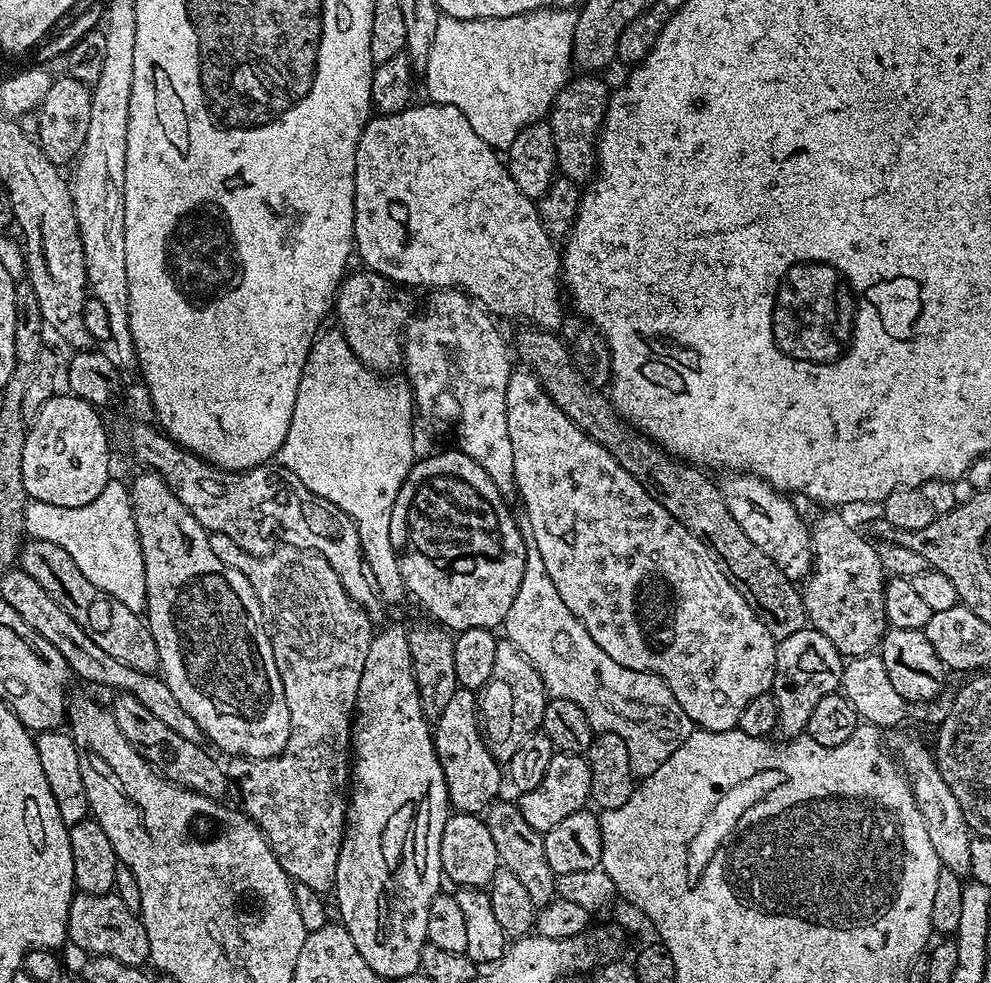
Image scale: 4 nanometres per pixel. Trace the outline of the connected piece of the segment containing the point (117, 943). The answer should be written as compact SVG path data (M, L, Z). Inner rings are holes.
M81 892L73 895L68 911L68 940L76 943L82 951L92 956L109 956L122 964L144 966L149 963L150 938L146 938L144 924L133 909L126 907L115 894L95 896Z

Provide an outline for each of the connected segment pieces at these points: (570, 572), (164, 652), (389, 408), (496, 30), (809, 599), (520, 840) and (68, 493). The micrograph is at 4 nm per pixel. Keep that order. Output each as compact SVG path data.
M531 370L513 371L510 382L506 386L506 426L510 426L510 447L514 449L515 491L520 492L524 499L524 512L528 515L528 524L532 527L530 538L537 544L542 554L542 563L546 566L550 579L554 581L554 590L558 590L558 598L566 602L566 610L574 614L586 626L590 638L614 658L622 666L639 672L652 672L660 676L670 686L678 706L682 706L685 714L692 719L697 729L706 732L725 732L739 725L742 710L750 706L754 698L763 692L771 692L772 684L777 680L776 649L778 641L768 633L766 626L756 617L756 611L748 605L748 600L738 594L738 590L728 580L728 575L716 564L716 558L708 551L708 545L694 538L675 520L661 504L631 476L602 445L598 445L570 420L551 401L543 389L539 378Z
M141 471L141 476L136 476L130 480L130 501L132 504L132 518L136 523L136 530L140 535L140 549L144 559L144 569L146 570L146 623L150 634L156 643L158 658L160 659L159 671L162 679L170 686L170 691L174 693L174 698L178 698L178 706L198 722L205 737L213 740L224 752L229 752L232 758L243 758L245 760L265 760L271 756L277 756L286 746L290 732L290 714L286 706L286 694L282 690L282 678L278 674L278 666L274 662L274 650L270 646L268 629L264 627L264 615L260 609L258 598L250 586L250 582L238 570L222 562L217 558L210 548L208 542L209 533L196 521L194 514L190 514L174 498L174 494L166 486L166 482L154 472Z
M325 331L312 341L302 378L298 382L298 398L294 398L294 414L290 428L278 453L279 467L285 468L318 498L341 508L356 524L366 571L375 591L388 604L400 604L406 597L404 579L398 566L394 546L390 542L390 514L398 498L402 482L418 459L416 440L412 437L414 401L407 383L391 384L371 368L361 364L339 331Z
M541 10L501 20L459 20L441 15L430 62L422 70L427 99L433 104L458 106L482 142L507 150L523 128L543 121L551 113L556 96L569 81L576 18L577 13L572 10Z
M828 510L825 516L820 516L816 520L816 525L813 523L810 528L812 535L812 570L810 575L803 581L802 595L804 597L804 612L808 615L808 624L811 627L818 629L826 638L830 638L830 642L840 651L841 656L845 658L853 658L857 656L866 656L868 653L875 653L879 649L881 640L884 639L886 631L886 621L884 615L884 591L886 585L886 573L882 562L880 561L880 553L873 541L867 535L859 536L846 521L840 516L835 516L835 511Z
M496 802L487 809L486 823L490 830L490 838L494 838L494 850L498 850L498 858L501 865L522 882L526 894L538 906L548 904L557 895L556 883L558 877L550 870L550 862L546 862L546 850L544 849L544 838L541 832L534 830L526 818L522 818L519 803L500 804Z
M55 394L45 402L31 421L32 429L27 429L22 446L22 482L29 498L46 502L50 506L77 508L86 506L102 494L108 485L108 434L100 425L101 414L95 407L76 396Z

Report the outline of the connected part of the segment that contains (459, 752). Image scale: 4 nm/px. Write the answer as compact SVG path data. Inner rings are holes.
M459 687L451 695L446 710L434 721L434 739L449 805L456 812L483 813L499 797L496 795L500 792L501 765L484 744L478 715L478 696L473 689Z

